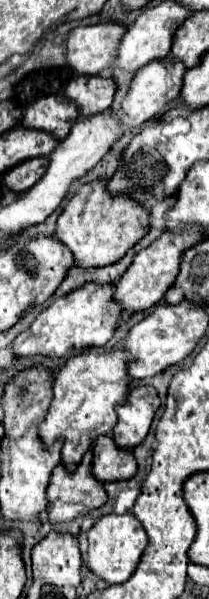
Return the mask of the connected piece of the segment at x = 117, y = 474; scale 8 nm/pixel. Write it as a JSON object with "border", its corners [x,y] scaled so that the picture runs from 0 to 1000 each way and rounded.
{"border":[[[507,726],[469,730],[459,743],[440,746],[440,760],[450,760],[440,793],[478,806],[632,800],[660,786],[660,776],[651,776],[632,753],[555,750],[536,730],[507,730]]]}

